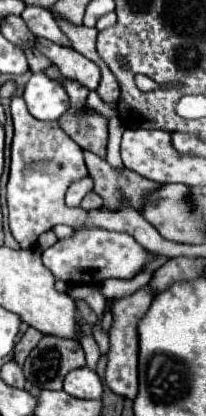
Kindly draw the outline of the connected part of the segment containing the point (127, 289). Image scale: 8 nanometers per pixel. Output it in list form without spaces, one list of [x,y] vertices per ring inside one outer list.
[[[141,272],[130,280],[105,280],[105,282],[99,286],[99,290],[107,300],[119,298],[121,296],[128,296],[148,284],[152,276],[152,272]]]

